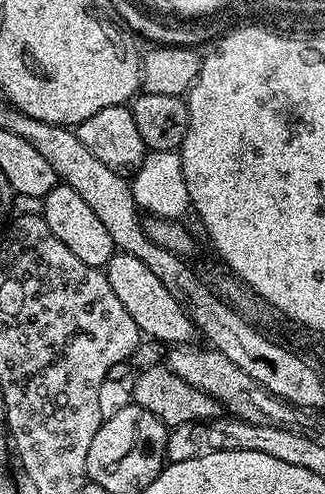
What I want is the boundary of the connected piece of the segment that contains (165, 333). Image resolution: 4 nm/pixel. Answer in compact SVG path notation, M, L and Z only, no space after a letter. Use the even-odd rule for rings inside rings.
M115 252L108 260L104 273L108 284L112 284L112 292L116 292L120 304L128 308L132 320L136 320L139 331L147 339L163 344L190 344L195 341L196 329L188 312L178 303L176 296L160 284L157 276L141 260L136 260L136 256Z

